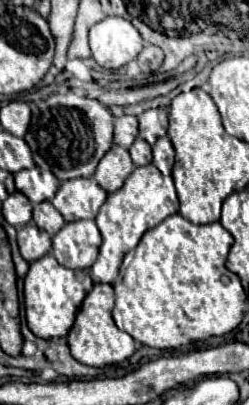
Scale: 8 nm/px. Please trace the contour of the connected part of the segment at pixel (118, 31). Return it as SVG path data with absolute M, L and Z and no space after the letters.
M105 17L89 31L93 59L105 69L119 69L133 61L143 49L143 39L131 21L123 17Z

